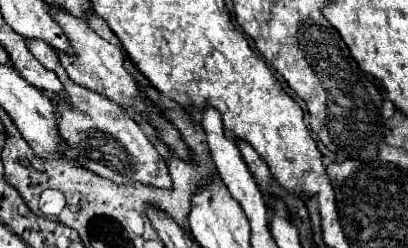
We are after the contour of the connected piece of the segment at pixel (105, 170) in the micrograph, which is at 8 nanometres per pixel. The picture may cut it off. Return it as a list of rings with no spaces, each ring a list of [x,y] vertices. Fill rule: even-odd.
[[[26,41],[26,45],[30,53],[42,65],[46,65],[46,69],[52,69],[64,85],[66,97],[54,99],[54,105],[62,109],[62,125],[58,129],[62,129],[62,137],[66,137],[66,145],[70,145],[76,163],[118,185],[140,181],[154,187],[170,189],[172,181],[168,175],[168,167],[154,143],[146,139],[142,127],[124,109],[118,109],[114,101],[106,101],[106,97],[102,97],[100,93],[94,93],[92,89],[82,89],[82,85],[70,81],[68,73],[60,65],[58,53],[50,49],[46,41]]]

